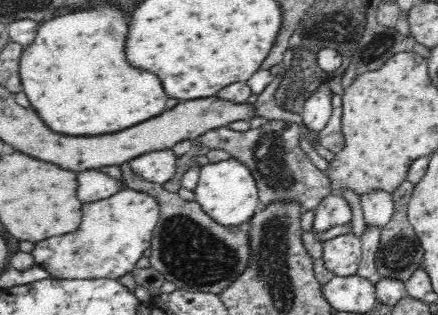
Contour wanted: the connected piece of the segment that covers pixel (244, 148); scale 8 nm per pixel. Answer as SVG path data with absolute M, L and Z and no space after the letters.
M268 121L257 130L235 132L221 127L211 130L197 140L210 149L226 150L233 158L241 161L249 168L258 188L258 199L263 206L273 203L297 203L303 210L314 208L331 195L329 178L325 172L319 171L302 150L300 139L303 133L295 122Z

